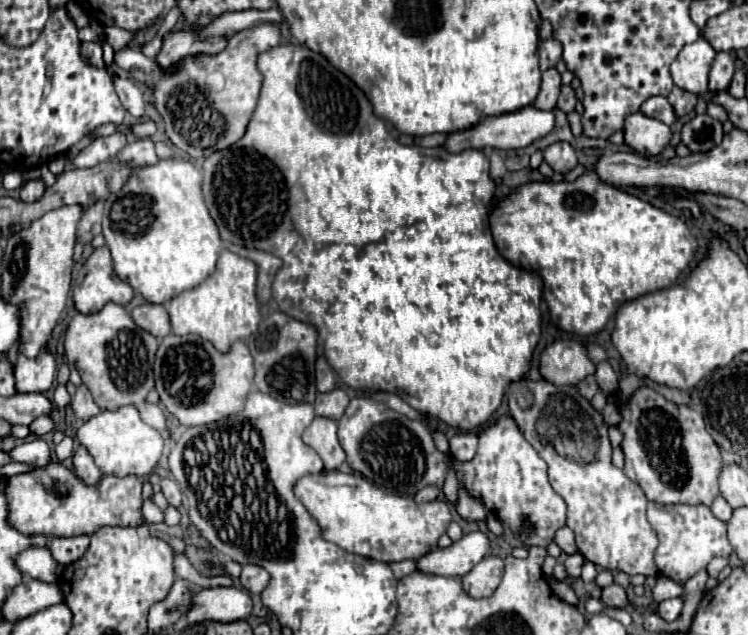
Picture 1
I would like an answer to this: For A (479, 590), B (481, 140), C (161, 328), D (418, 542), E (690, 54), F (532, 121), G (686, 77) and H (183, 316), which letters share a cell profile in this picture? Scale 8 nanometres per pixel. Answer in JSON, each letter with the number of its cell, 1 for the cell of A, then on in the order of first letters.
{"A":1,"B":2,"C":3,"D":4,"E":5,"F":2,"G":5,"H":6}

